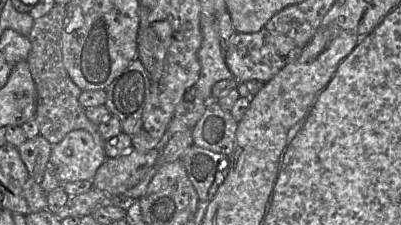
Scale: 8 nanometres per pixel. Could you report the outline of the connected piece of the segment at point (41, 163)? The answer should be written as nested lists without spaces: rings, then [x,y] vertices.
[[[41,135],[27,139],[17,147],[29,175],[37,184],[41,184],[45,170],[49,165],[52,145]]]

